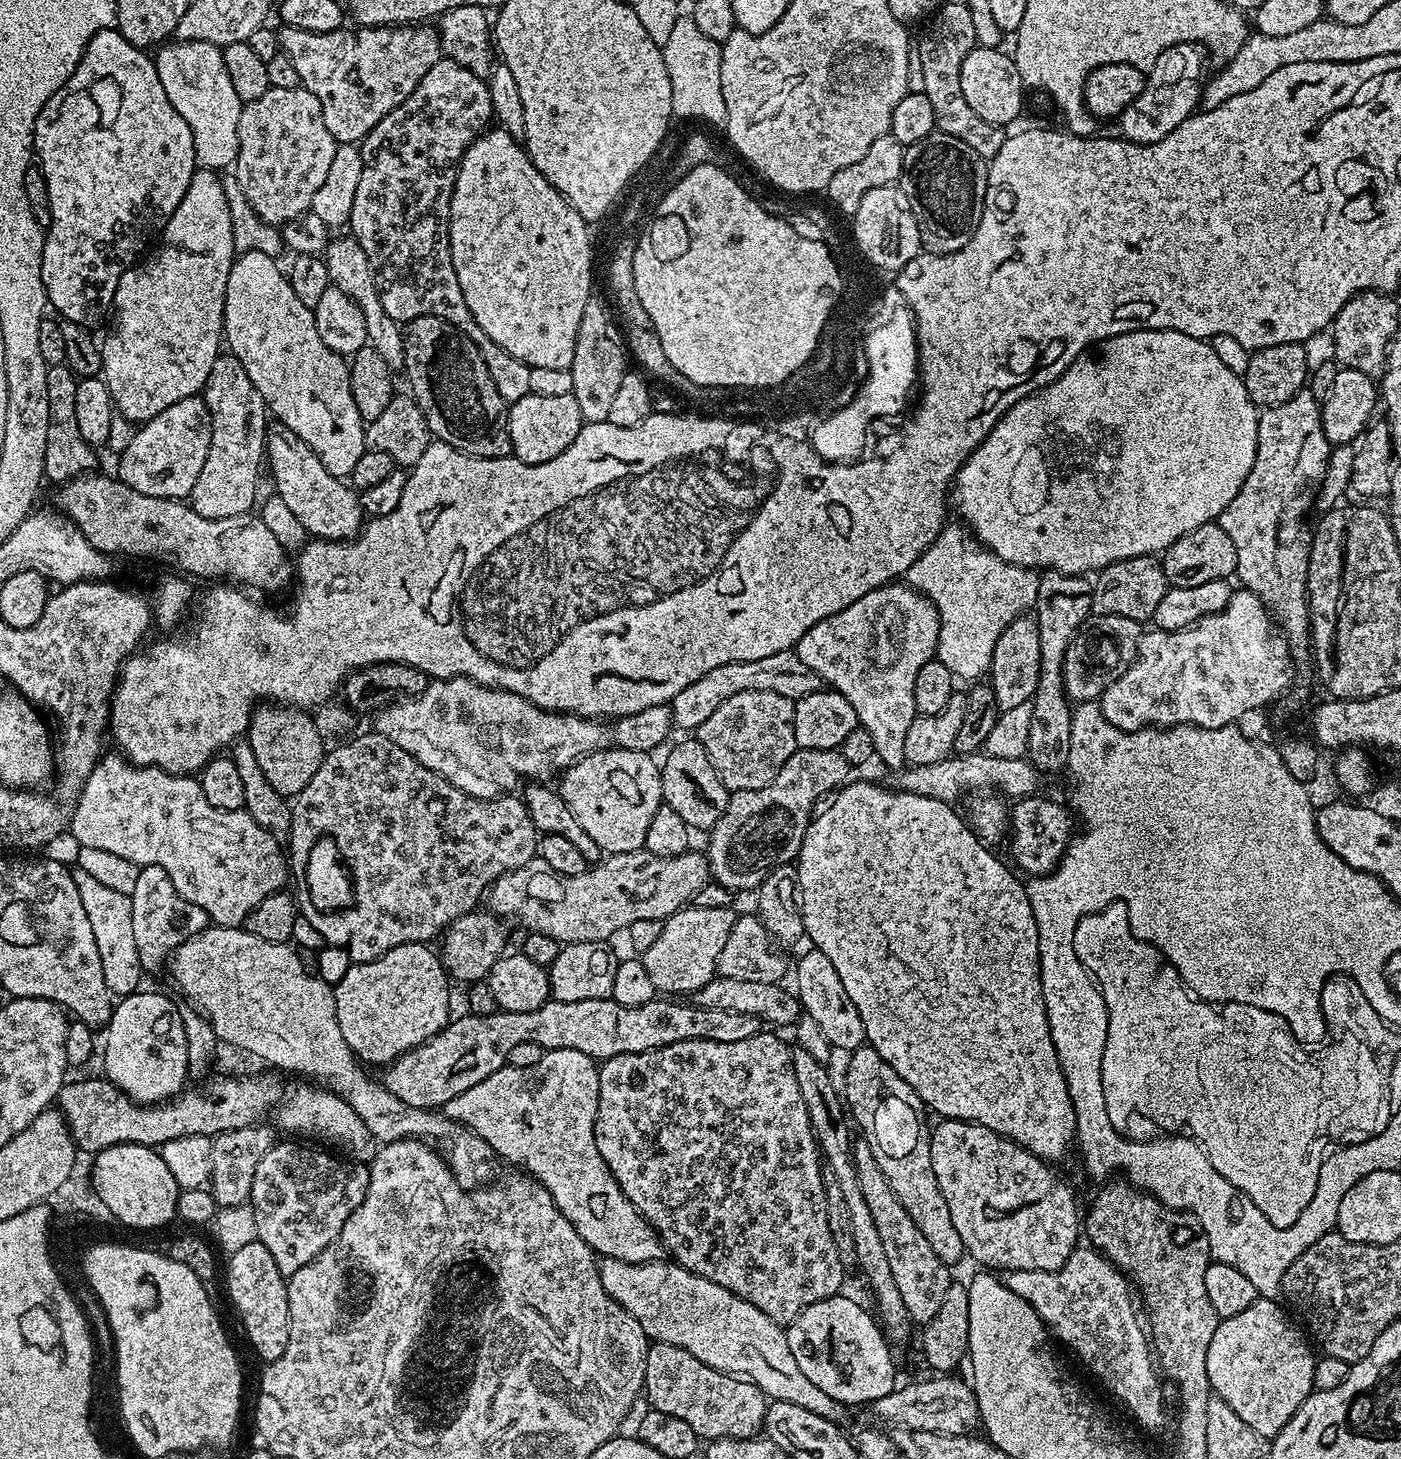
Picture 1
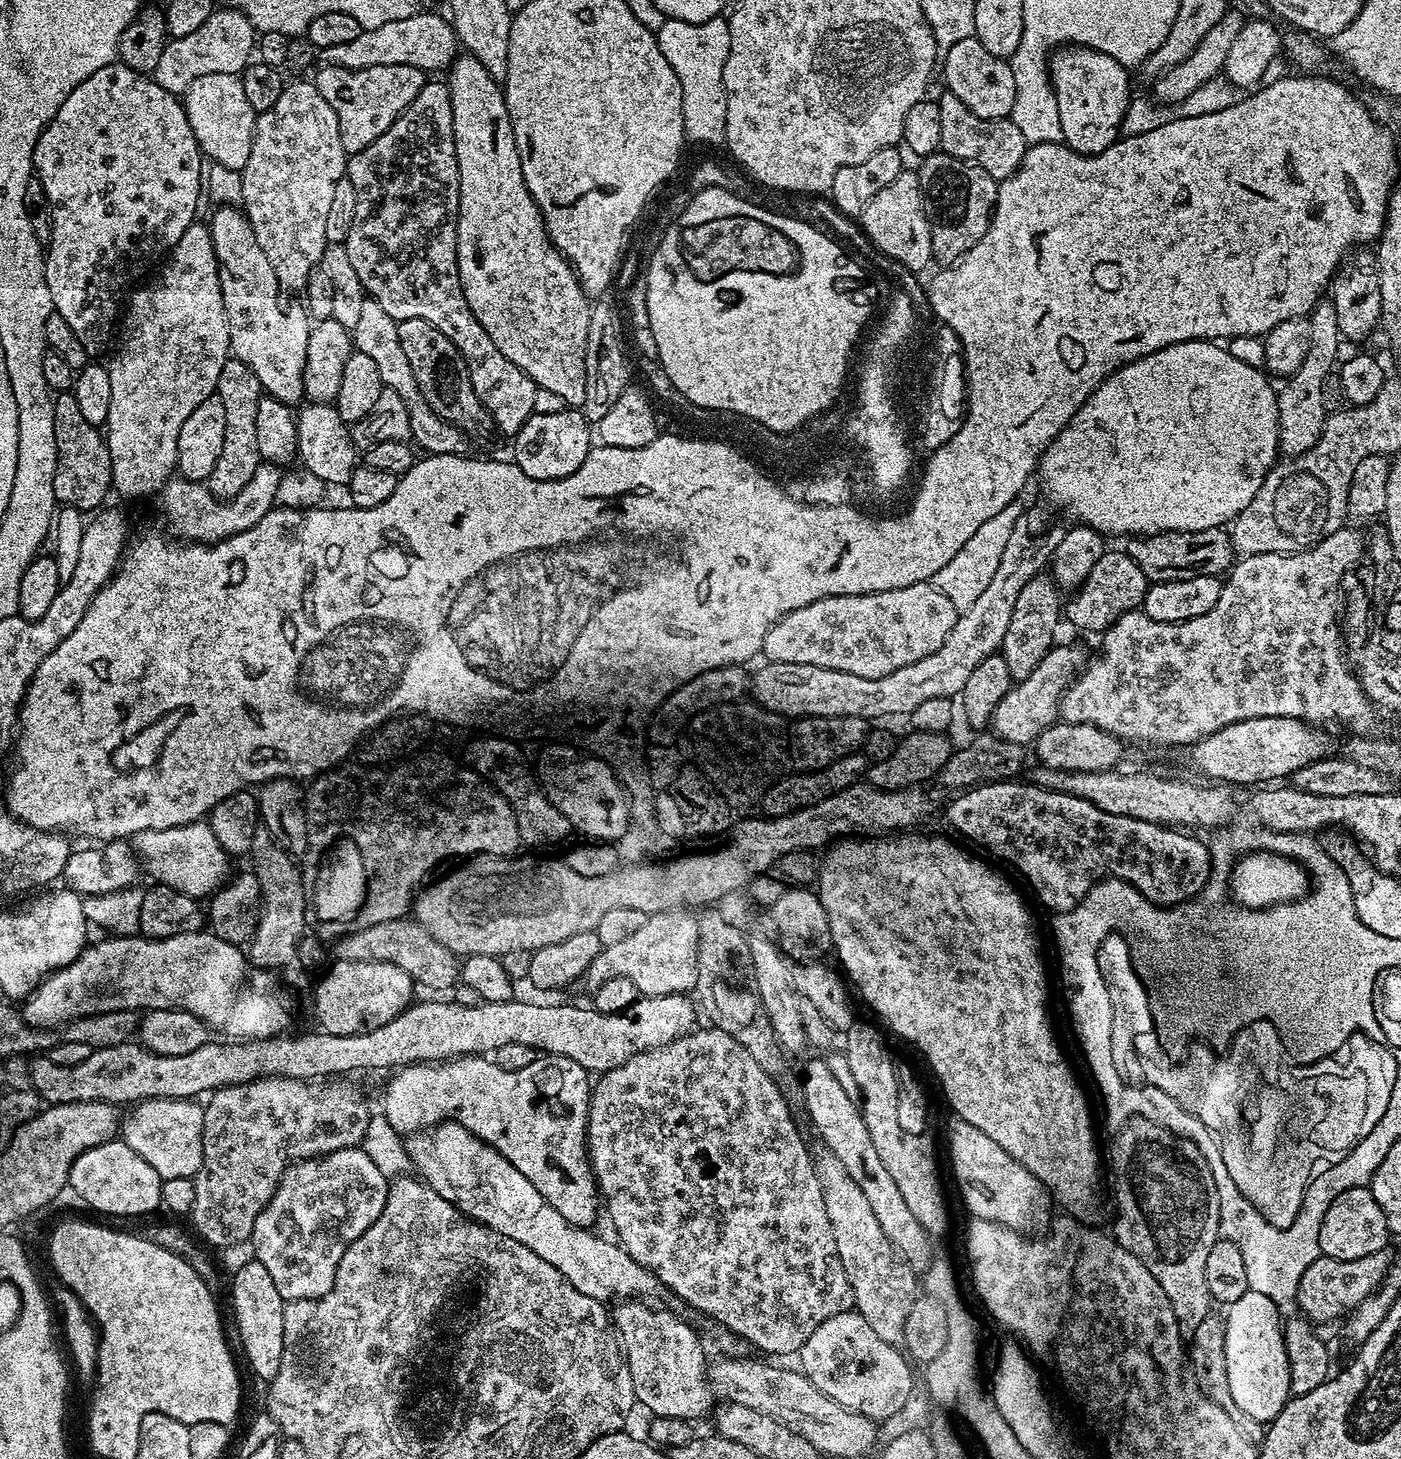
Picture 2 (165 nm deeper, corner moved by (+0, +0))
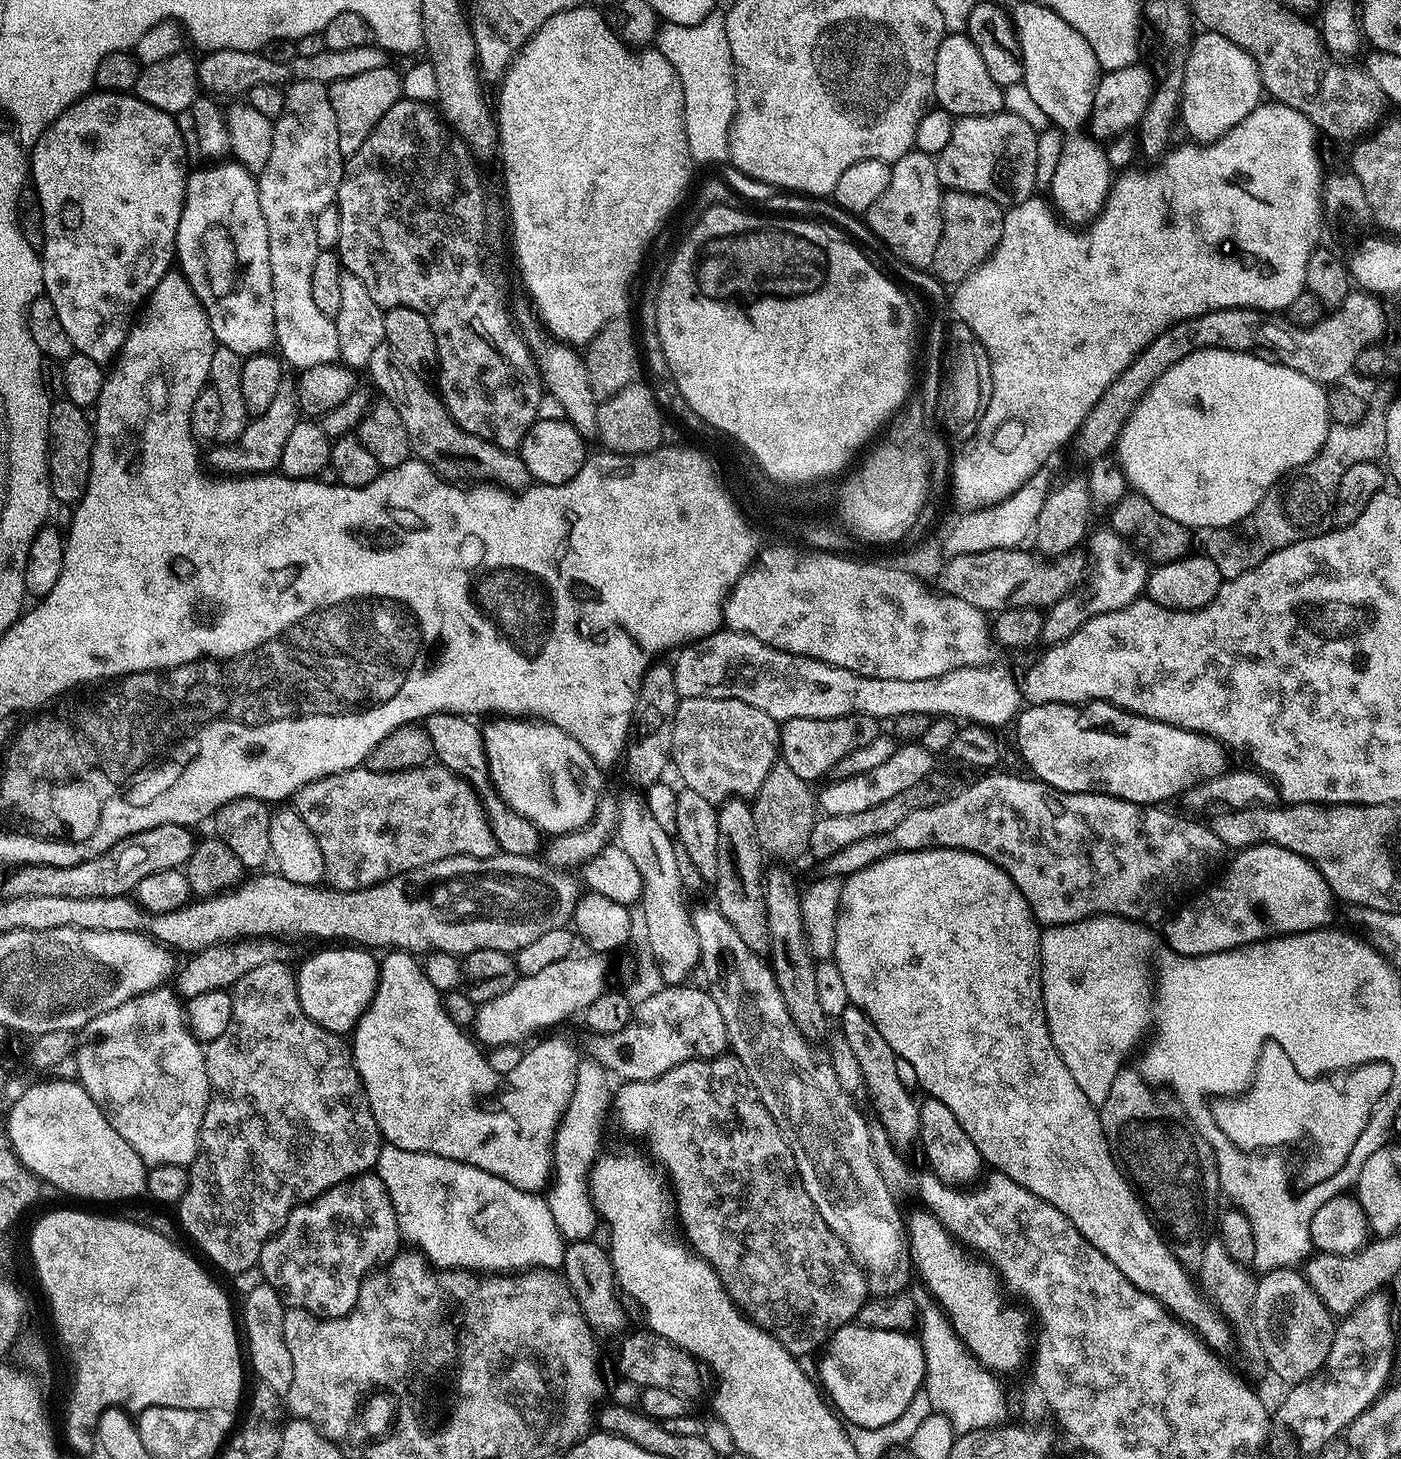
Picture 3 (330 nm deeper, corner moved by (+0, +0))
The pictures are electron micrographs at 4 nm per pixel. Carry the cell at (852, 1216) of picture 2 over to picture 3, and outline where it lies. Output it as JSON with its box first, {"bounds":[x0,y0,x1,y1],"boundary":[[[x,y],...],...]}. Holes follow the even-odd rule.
{"bounds":[692,906,914,1297],"boundary":[[[709,906],[695,909],[692,921],[694,930],[698,930],[702,972],[704,968],[705,974],[712,980],[720,976],[720,981],[716,988],[711,989],[711,993],[718,1002],[718,1010],[722,1010],[722,1022],[726,1022],[731,1051],[740,1059],[742,1066],[746,1066],[746,1074],[758,1090],[760,1101],[766,1110],[770,1110],[778,1130],[784,1132],[786,1142],[794,1154],[796,1173],[806,1186],[806,1194],[810,1194],[810,1202],[818,1206],[818,1214],[826,1218],[826,1226],[834,1230],[834,1234],[852,1256],[852,1261],[864,1272],[868,1291],[873,1297],[903,1293],[909,1287],[908,1279],[914,1276],[906,1220],[900,1217],[896,1209],[898,1200],[890,1196],[874,1166],[870,1152],[869,1121],[864,1121],[863,1114],[852,1105],[853,1097],[838,1084],[830,1064],[819,1064],[816,1061],[812,1053],[813,1045],[800,1033],[798,1026],[794,1026],[794,1018],[790,1018],[790,1010],[786,1010],[786,1002],[782,1002],[776,973],[772,971],[769,961],[761,953],[750,950],[750,946],[738,938],[734,926],[726,922],[719,908]]]}

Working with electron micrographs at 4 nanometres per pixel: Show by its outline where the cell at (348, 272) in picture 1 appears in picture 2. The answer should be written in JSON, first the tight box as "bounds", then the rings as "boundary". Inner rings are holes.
{"bounds":[350,298,469,456],"boundary":[[[366,298],[362,302],[358,322],[350,331],[355,351],[369,356],[378,366],[378,374],[382,374],[384,387],[394,390],[394,393],[402,398],[402,403],[406,406],[407,417],[410,418],[409,437],[411,443],[417,449],[425,448],[423,451],[433,456],[441,456],[442,454],[465,455],[469,451],[469,437],[438,414],[434,414],[430,402],[426,402],[422,390],[418,390],[414,370],[410,370],[410,358],[406,358],[406,353],[402,351],[402,342],[398,338],[398,321],[390,318],[390,314],[386,314],[386,310],[382,310],[382,306],[378,306],[376,300]]]}

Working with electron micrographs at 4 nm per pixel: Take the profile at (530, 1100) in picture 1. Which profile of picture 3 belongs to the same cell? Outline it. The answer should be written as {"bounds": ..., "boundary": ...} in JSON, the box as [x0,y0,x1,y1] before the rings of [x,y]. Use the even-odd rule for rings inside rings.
{"bounds":[350,950,581,1193],"boundary":[[[392,950],[385,956],[388,957],[379,961],[380,981],[376,987],[372,1005],[368,1007],[367,1012],[360,1016],[360,1020],[350,1036],[352,1059],[355,1060],[360,1080],[364,1083],[364,1093],[370,1102],[374,1122],[378,1122],[381,1137],[387,1143],[398,1146],[402,1150],[429,1152],[430,1154],[438,1154],[442,1158],[457,1160],[463,1164],[472,1164],[475,1168],[481,1168],[490,1174],[501,1176],[503,1180],[510,1182],[510,1186],[523,1192],[543,1193],[549,1187],[554,1176],[552,1147],[556,1142],[556,1131],[560,1126],[560,1117],[564,1115],[570,1098],[574,1094],[576,1071],[580,1065],[581,1057],[576,1056],[575,1050],[564,1040],[544,1040],[541,1044],[534,1045],[532,1049],[529,1047],[524,1053],[522,1063],[515,1070],[510,1070],[510,1074],[505,1076],[498,1074],[498,1070],[494,1070],[494,1066],[490,1066],[481,1045],[465,1029],[450,1022],[450,1014],[446,1014],[442,994],[436,989],[434,982],[430,982],[430,978],[426,978],[423,963],[407,950]]]}

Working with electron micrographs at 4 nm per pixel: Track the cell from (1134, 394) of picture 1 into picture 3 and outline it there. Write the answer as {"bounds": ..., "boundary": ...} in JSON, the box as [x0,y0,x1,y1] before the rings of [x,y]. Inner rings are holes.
{"bounds":[1114,348,1330,530],"boundary":[[[1203,348],[1182,358],[1182,362],[1174,362],[1174,366],[1170,366],[1166,374],[1158,377],[1148,392],[1132,407],[1128,420],[1120,428],[1120,435],[1116,437],[1114,456],[1119,468],[1124,472],[1127,487],[1133,493],[1145,496],[1163,514],[1164,519],[1173,520],[1193,530],[1225,528],[1249,516],[1258,506],[1258,502],[1262,502],[1264,495],[1272,491],[1281,478],[1287,476],[1293,468],[1303,468],[1320,452],[1320,446],[1325,441],[1330,427],[1327,396],[1325,385],[1306,378],[1306,374],[1298,374],[1298,370],[1287,368],[1284,364],[1265,363],[1252,352]]]}

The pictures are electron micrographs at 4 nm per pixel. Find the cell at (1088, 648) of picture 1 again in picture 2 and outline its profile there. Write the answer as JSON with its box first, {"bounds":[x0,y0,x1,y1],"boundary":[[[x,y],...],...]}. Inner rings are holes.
{"bounds":[992,644,1088,746],"boundary":[[[1076,644],[1053,645],[1033,674],[1019,681],[999,702],[992,716],[995,735],[1006,741],[1018,742],[1025,746],[1031,745],[1045,729],[1059,721],[1058,700],[1064,692],[1067,693],[1076,680],[1078,671],[1084,668],[1087,660],[1088,654]]]}

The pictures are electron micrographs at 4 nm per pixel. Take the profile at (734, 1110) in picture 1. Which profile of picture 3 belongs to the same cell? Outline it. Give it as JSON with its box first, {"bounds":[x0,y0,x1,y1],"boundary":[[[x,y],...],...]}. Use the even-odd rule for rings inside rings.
{"bounds":[614,1054,870,1358],"boundary":[[[725,1054],[716,1056],[712,1060],[682,1062],[653,1080],[630,1080],[621,1083],[614,1092],[614,1116],[620,1119],[621,1126],[630,1135],[637,1136],[638,1139],[648,1143],[647,1155],[653,1161],[656,1159],[668,1171],[668,1176],[672,1179],[672,1188],[676,1191],[676,1212],[680,1215],[681,1226],[684,1227],[685,1238],[683,1239],[690,1245],[691,1251],[701,1256],[703,1260],[707,1260],[709,1266],[724,1283],[724,1288],[733,1304],[752,1323],[768,1331],[789,1354],[797,1358],[805,1358],[804,1356],[810,1355],[812,1351],[815,1353],[833,1332],[838,1331],[844,1324],[853,1323],[859,1317],[860,1308],[870,1296],[864,1272],[852,1261],[852,1256],[834,1234],[834,1230],[826,1226],[826,1218],[818,1214],[818,1206],[810,1202],[810,1194],[806,1194],[806,1186],[800,1175],[796,1173],[794,1154],[786,1142],[784,1132],[778,1130],[770,1110],[766,1110],[766,1106],[760,1101],[758,1090],[750,1082],[746,1074],[746,1066],[742,1066],[742,1062],[736,1055]]]}

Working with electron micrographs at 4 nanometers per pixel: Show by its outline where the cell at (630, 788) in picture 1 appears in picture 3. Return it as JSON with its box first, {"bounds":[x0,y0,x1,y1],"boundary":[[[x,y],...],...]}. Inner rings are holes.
{"bounds":[483,718,604,834],"boundary":[[[496,718],[493,724],[483,725],[485,751],[489,758],[489,771],[503,798],[515,811],[522,813],[544,834],[576,832],[591,823],[602,799],[604,788],[601,765],[590,758],[570,734],[558,730],[558,726],[543,722],[529,722],[524,718]]]}

